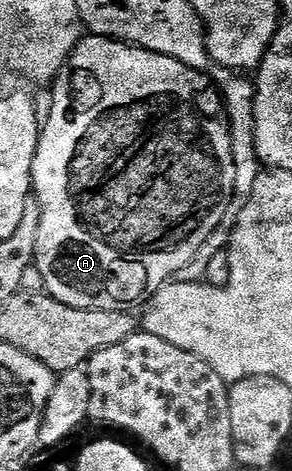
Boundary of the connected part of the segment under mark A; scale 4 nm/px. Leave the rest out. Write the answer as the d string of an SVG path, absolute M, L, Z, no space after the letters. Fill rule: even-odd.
M87 35L79 40L78 45L74 48L74 53L66 60L65 66L58 71L58 77L52 82L54 93L50 96L50 113L45 113L44 123L40 128L38 137L38 149L36 158L32 166L34 182L32 185L33 199L37 200L40 206L40 234L36 234L36 254L34 255L33 265L38 268L41 276L41 287L52 297L64 306L72 306L80 310L104 310L105 312L130 312L133 304L146 302L156 294L161 287L169 285L178 275L178 271L187 264L189 260L194 259L196 250L204 246L204 238L220 226L224 214L230 205L230 199L234 197L234 183L236 182L236 162L232 162L232 138L230 137L230 122L226 119L226 105L222 103L222 93L218 91L213 80L210 79L206 72L197 72L192 66L184 66L176 58L168 58L164 54L149 52L143 48L135 48L133 44L123 44L121 40L109 40L107 36Z

